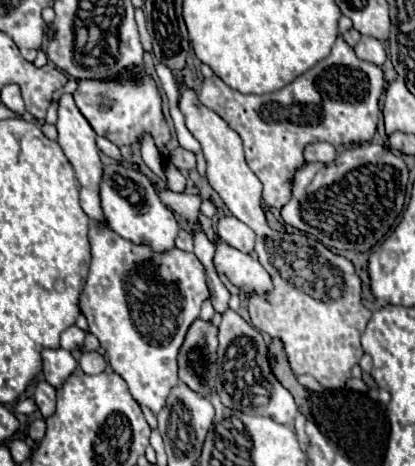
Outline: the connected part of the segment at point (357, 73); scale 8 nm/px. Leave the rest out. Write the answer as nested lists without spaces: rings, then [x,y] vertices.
[[[338,36],[330,56],[278,92],[260,96],[242,94],[214,74],[212,78],[204,78],[198,100],[238,132],[244,144],[246,164],[264,184],[264,202],[280,210],[292,198],[294,172],[306,164],[302,152],[308,144],[328,140],[334,146],[348,146],[366,144],[374,138],[384,84],[382,68],[360,60],[352,46]]]

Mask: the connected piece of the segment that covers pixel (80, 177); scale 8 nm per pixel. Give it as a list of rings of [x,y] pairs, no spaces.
[[[64,94],[60,98],[60,106],[58,106],[58,144],[62,146],[66,158],[70,160],[77,181],[80,185],[80,204],[82,210],[100,224],[106,224],[104,220],[104,212],[100,212],[100,183],[103,176],[103,163],[98,156],[98,148],[96,148],[96,132],[92,130],[92,126],[88,124],[88,120],[80,114],[80,110],[74,104],[74,98],[70,94]]]

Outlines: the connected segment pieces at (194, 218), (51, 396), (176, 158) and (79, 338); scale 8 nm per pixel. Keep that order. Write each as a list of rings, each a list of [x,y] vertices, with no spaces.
[[[156,188],[156,194],[160,196],[160,200],[172,208],[174,212],[178,212],[188,224],[196,224],[198,222],[198,216],[200,216],[200,204],[202,204],[202,198],[198,194],[176,194],[168,188],[162,188],[158,190]]]
[[[38,382],[36,392],[34,392],[34,400],[38,404],[38,410],[42,412],[44,418],[52,416],[52,412],[56,410],[56,390],[48,384],[48,382]]]
[[[178,148],[178,150],[170,152],[168,158],[170,158],[170,162],[172,162],[176,168],[180,168],[180,170],[194,170],[194,168],[196,168],[196,160],[194,160],[196,156],[194,156],[194,152],[188,152],[188,150],[184,150],[184,148]]]
[[[70,326],[68,330],[62,332],[62,340],[60,340],[60,346],[68,352],[80,352],[82,346],[84,346],[84,338],[86,338],[86,332],[82,332],[78,326]]]

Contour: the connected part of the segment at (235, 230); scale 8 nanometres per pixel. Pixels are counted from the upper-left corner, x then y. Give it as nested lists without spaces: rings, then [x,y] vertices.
[[[222,216],[220,220],[218,220],[218,236],[226,242],[226,244],[230,244],[230,246],[234,246],[236,250],[240,250],[240,252],[246,252],[246,254],[250,254],[252,250],[254,250],[254,240],[256,240],[256,234],[244,224],[244,222],[240,222],[238,218],[234,218],[234,216]]]

